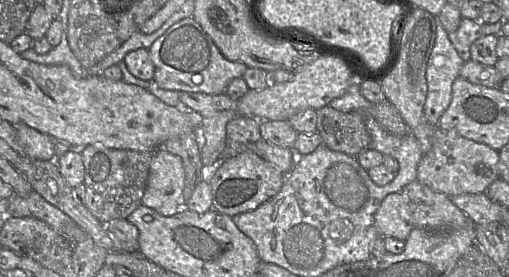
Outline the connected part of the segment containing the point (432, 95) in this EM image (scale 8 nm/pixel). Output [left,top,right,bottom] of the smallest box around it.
[424,16,464,125]

